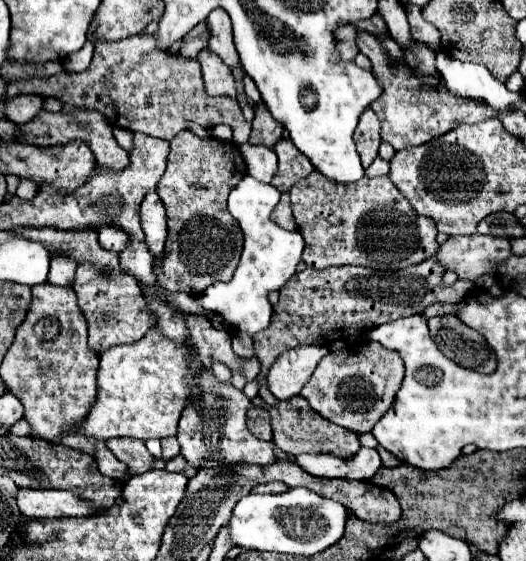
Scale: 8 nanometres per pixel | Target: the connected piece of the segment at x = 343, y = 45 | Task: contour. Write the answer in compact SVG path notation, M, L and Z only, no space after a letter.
M345 24L345 26L339 26L335 30L335 38L337 38L337 50L341 54L343 60L353 60L359 50L357 50L357 28L351 26L351 24Z

